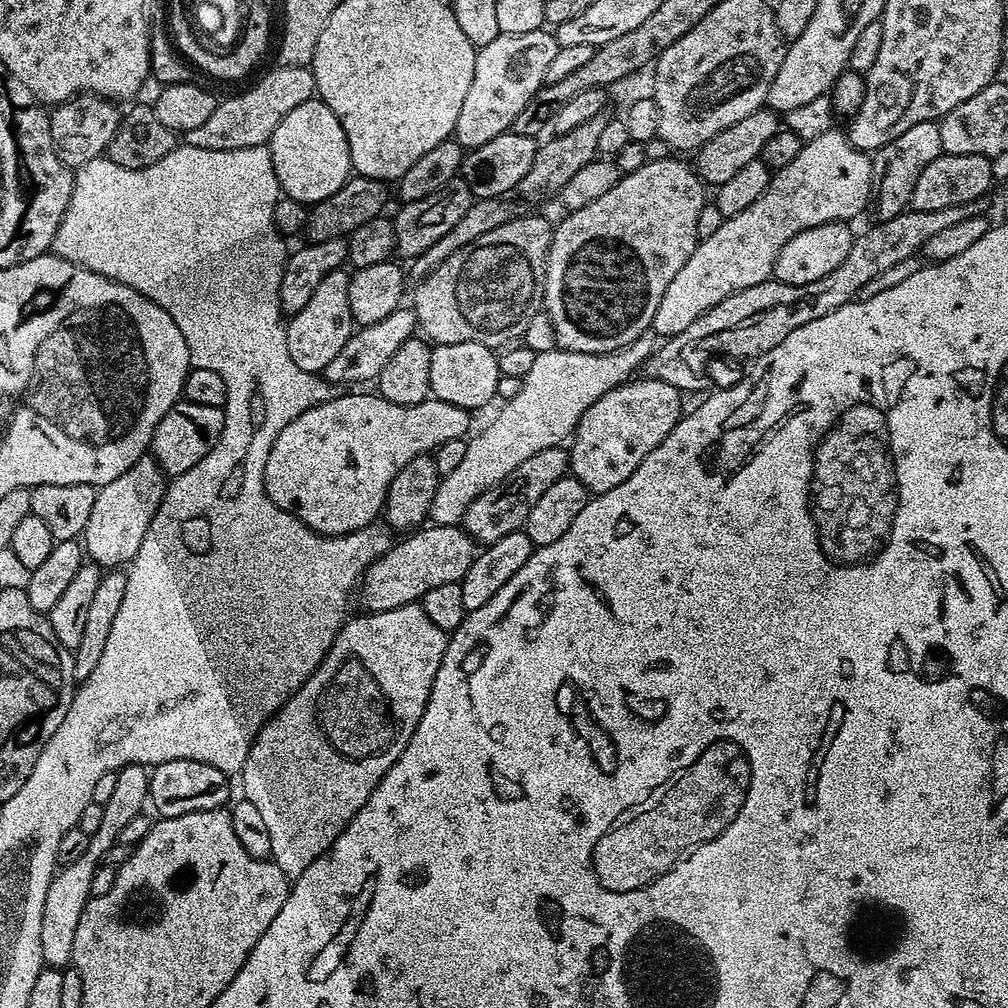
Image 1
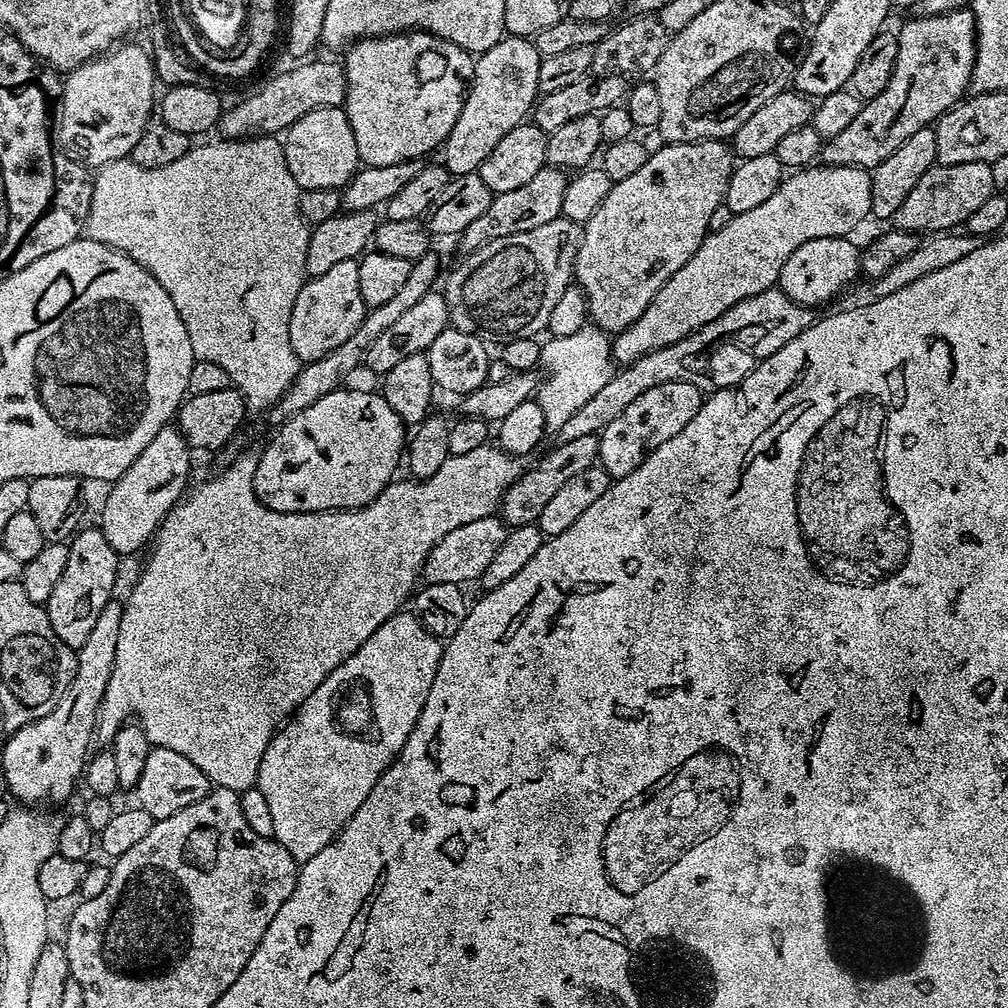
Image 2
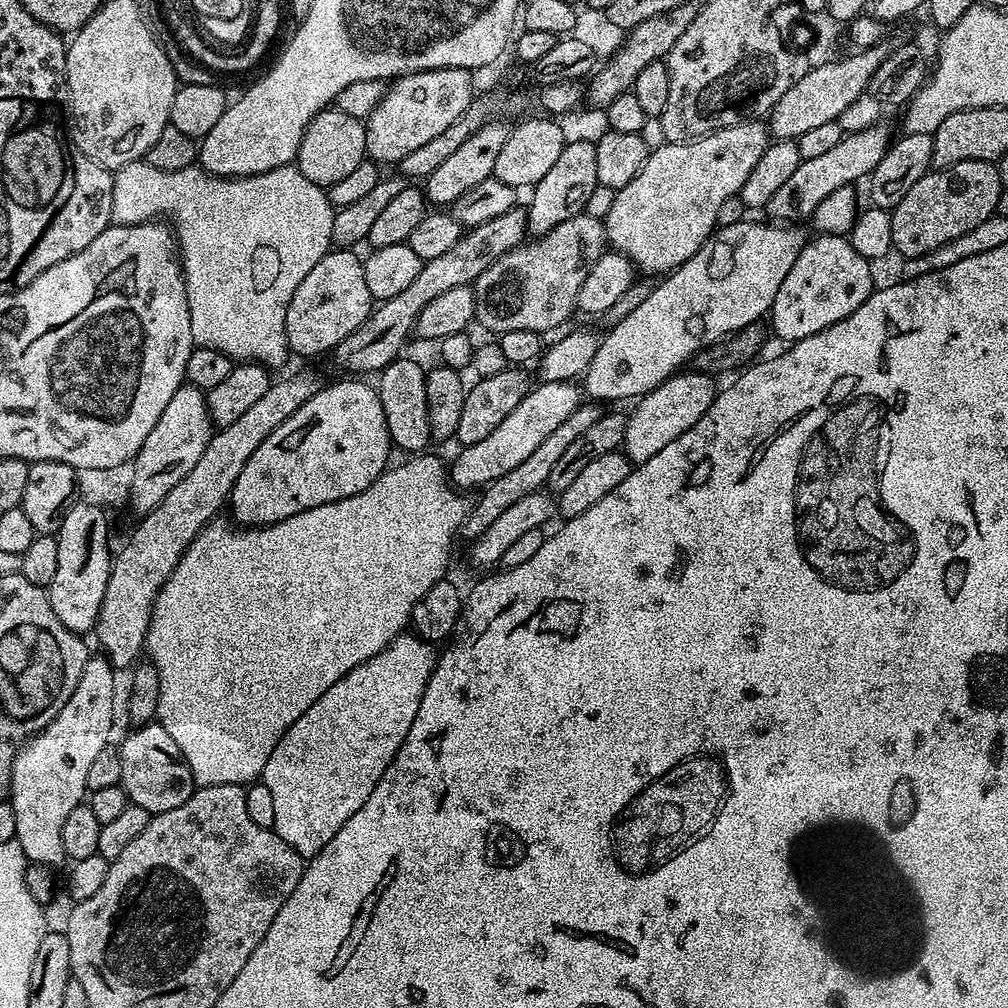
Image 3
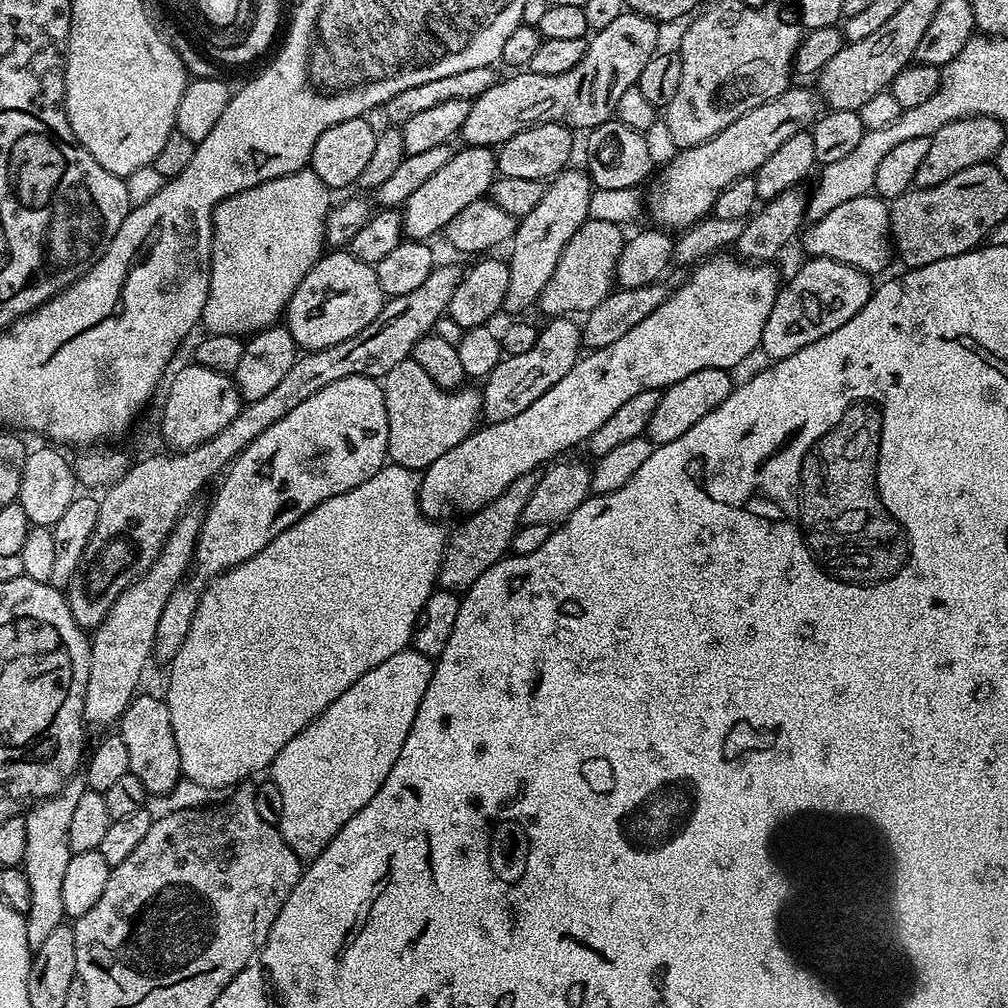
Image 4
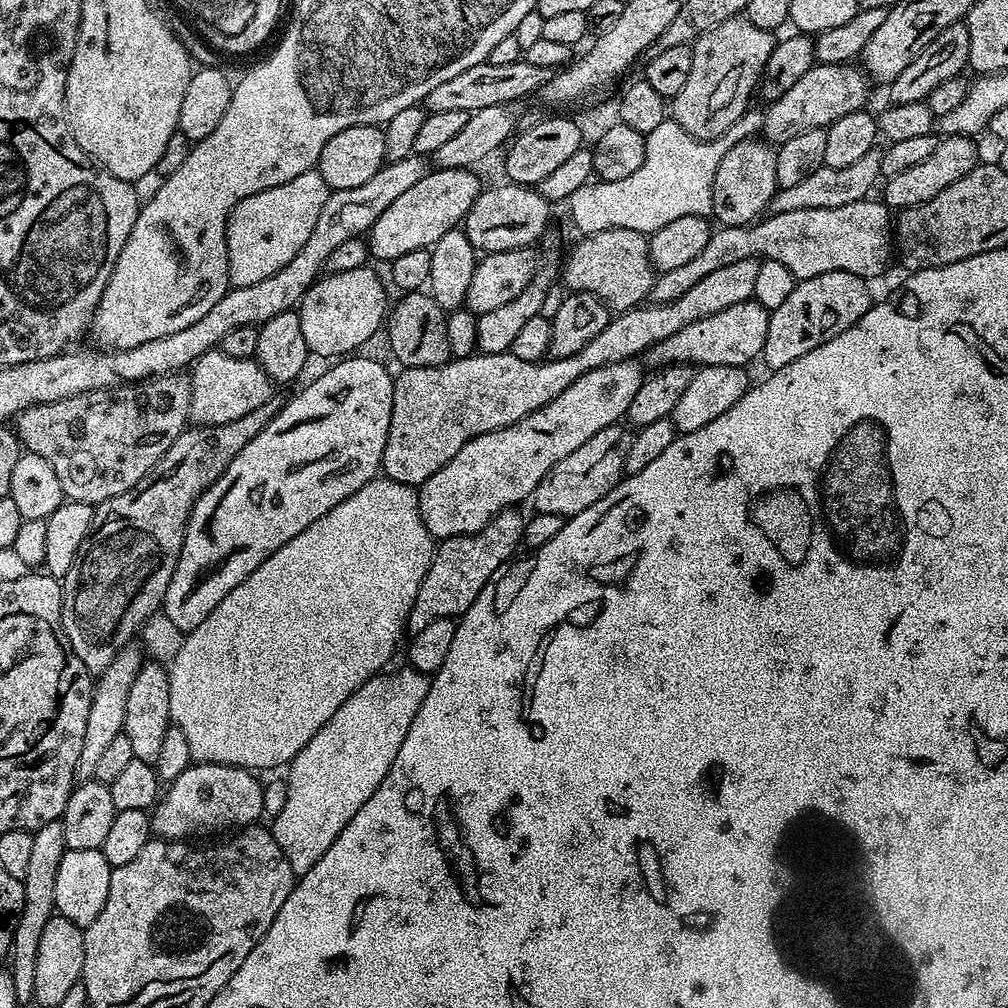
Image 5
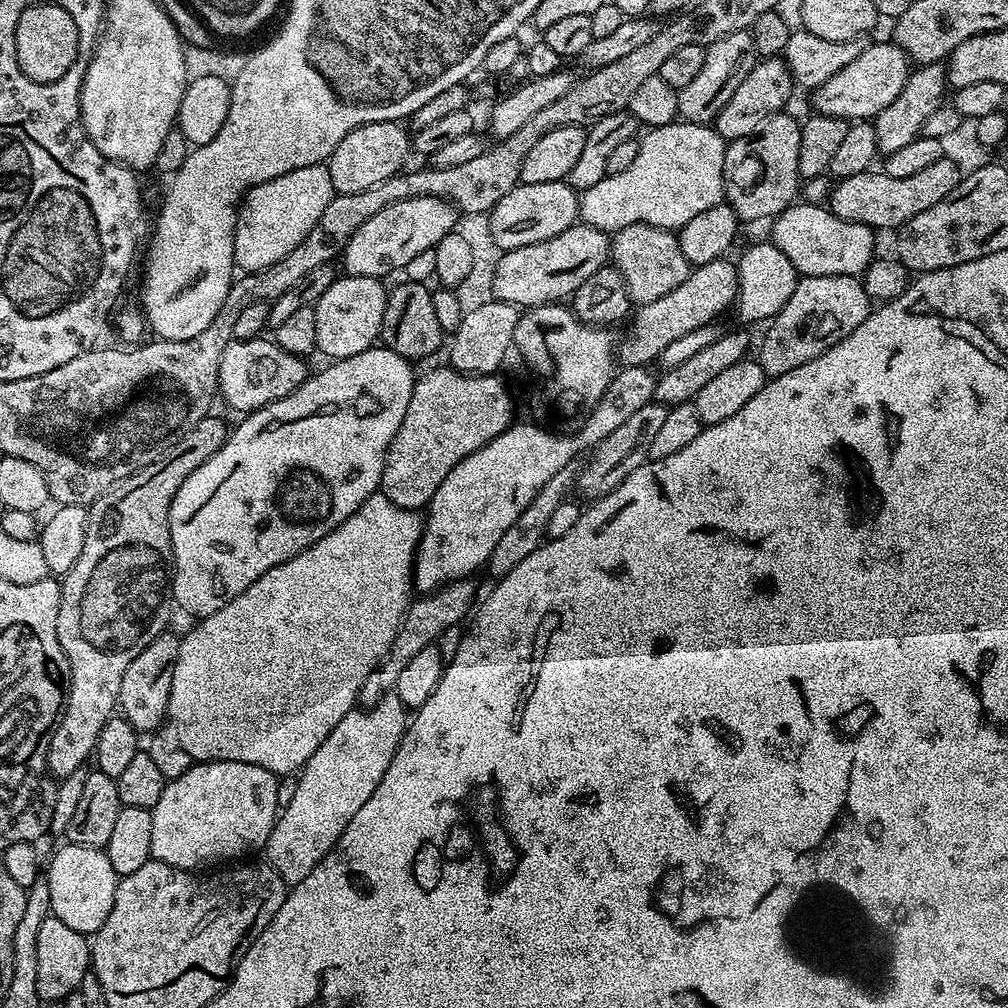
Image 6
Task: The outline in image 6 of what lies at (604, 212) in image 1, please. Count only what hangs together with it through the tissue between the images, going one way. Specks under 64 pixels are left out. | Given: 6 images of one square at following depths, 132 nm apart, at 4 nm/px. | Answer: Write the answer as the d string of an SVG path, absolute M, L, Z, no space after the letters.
M869 43L862 50L862 54L858 54L858 58L850 62L850 66L838 70L834 78L829 78L826 82L822 82L822 86L814 89L811 96L812 104L816 108L813 109L819 115L833 116L839 120L871 121L882 110L886 110L886 106L890 106L890 102L898 98L898 94L902 94L902 86L906 86L909 71L909 58L897 44Z

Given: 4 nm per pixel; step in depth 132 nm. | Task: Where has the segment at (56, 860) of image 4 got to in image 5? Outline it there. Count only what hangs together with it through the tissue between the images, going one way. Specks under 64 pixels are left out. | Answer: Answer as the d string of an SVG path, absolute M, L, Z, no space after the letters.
M60 820L50 822L42 826L38 831L32 833L34 846L30 857L30 867L26 870L24 886L24 909L16 923L14 938L12 939L12 950L10 953L10 975L17 1005L31 1005L34 994L34 966L38 959L38 942L42 939L42 930L46 922L56 912L56 899L54 898L54 882L58 879L58 866L62 862L64 853L69 846L66 842L64 825Z

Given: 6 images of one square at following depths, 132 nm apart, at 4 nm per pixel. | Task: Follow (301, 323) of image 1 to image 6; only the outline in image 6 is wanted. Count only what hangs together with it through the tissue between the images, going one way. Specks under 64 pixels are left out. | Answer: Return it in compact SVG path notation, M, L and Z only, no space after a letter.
M341 275L318 298L314 305L314 327L318 338L316 347L325 352L332 360L350 358L354 354L362 354L367 348L373 347L380 340L382 314L386 314L388 292L384 288L385 281L374 276Z

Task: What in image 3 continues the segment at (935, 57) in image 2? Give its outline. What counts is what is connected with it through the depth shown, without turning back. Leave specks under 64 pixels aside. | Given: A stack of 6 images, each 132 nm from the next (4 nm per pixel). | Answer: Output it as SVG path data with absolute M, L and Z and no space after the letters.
M879 122L858 133L845 134L838 146L832 147L829 152L818 158L801 160L798 170L794 170L790 179L774 193L774 198L770 198L766 209L766 215L772 219L769 221L784 226L799 225L799 220L807 221L818 210L822 198L834 194L834 190L855 185L855 180L863 181L874 170L874 166L882 162L888 149L890 135L885 124Z

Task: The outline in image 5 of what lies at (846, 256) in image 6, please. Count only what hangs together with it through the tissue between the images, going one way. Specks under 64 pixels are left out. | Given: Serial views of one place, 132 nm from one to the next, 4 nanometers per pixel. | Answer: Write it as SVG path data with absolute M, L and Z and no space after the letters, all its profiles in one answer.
M865 198L850 202L850 206L830 210L773 212L743 228L717 227L702 254L686 262L686 266L661 272L653 279L651 299L658 304L674 302L682 298L694 282L702 282L706 274L722 270L722 266L734 266L734 262L742 262L742 258L751 256L782 262L797 281L831 272L849 272L865 278L880 276L888 268L888 255L894 252L894 220L887 204L872 199Z

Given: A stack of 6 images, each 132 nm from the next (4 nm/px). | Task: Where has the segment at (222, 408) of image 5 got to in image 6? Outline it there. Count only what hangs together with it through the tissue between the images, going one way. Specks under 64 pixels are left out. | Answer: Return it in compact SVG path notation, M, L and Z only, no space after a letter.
M257 338L254 340L232 340L226 346L222 354L222 362L218 370L218 392L232 408L237 408L240 414L257 412L258 409L266 407L268 404L278 402L286 398L298 386L302 386L310 375L310 368L307 368L305 361L301 357L290 354L282 350L282 346L276 344L275 339Z

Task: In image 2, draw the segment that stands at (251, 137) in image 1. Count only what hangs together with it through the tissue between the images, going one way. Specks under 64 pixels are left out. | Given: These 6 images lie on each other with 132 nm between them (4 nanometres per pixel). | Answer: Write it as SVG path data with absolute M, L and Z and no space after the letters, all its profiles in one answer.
M332 60L296 62L293 68L268 80L253 96L237 102L233 108L225 107L220 113L218 132L226 140L242 140L253 136L270 136L283 133L302 114L319 108L338 108L346 98L346 76L343 67Z

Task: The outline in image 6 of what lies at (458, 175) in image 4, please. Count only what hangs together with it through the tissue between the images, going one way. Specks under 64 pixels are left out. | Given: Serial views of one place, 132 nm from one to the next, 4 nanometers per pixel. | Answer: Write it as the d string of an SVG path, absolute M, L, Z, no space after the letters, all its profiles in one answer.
M433 196L406 198L378 210L374 218L366 218L344 247L343 271L349 276L374 276L388 278L395 270L403 270L422 250L430 250L453 232L458 217L457 209L448 200Z

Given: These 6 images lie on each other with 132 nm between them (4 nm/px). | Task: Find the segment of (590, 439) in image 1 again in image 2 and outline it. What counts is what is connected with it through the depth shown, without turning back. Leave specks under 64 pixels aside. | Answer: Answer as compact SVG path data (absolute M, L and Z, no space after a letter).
M690 381L666 382L665 385L654 386L654 390L646 390L610 426L606 426L603 432L599 433L600 437L600 455L598 463L601 468L607 470L609 476L619 478L638 470L642 466L644 459L666 438L674 438L694 414L698 414L702 403L701 385L692 384Z

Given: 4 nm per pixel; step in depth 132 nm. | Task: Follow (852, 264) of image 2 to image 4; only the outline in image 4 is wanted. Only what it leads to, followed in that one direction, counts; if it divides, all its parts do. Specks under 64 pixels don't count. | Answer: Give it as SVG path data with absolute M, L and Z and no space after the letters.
M821 256L805 261L777 292L770 318L766 318L760 348L769 356L769 361L786 358L802 350L802 346L826 338L830 330L838 330L842 322L850 322L850 318L854 318L854 314L858 314L872 297L873 281L868 281L871 279L857 268Z

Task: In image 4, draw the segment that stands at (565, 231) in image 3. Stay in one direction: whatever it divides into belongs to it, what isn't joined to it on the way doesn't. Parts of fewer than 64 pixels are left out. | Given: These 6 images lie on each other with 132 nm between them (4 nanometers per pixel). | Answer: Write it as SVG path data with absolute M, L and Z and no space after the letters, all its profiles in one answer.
M591 218L585 220L574 238L570 238L566 250L562 250L558 266L554 266L554 274L550 282L546 282L546 290L542 290L538 308L545 312L545 317L571 317L576 314L572 312L587 314L598 302L605 300L614 291L616 267L625 239L626 232L621 225Z

